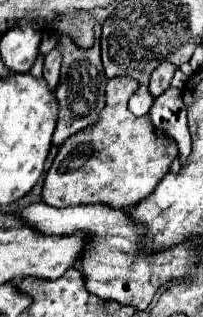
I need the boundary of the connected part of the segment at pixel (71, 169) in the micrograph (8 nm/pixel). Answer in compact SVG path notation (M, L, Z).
M118 76L108 80L106 84L106 106L100 112L100 120L96 120L96 124L84 128L82 132L70 136L58 150L46 180L44 180L44 188L42 188L42 200L48 206L54 208L66 208L66 206L86 206L86 204L106 204L110 208L130 208L134 204L138 204L142 198L146 198L156 186L158 182L164 178L164 174L170 170L172 160L178 154L176 142L174 140L164 140L158 138L154 134L154 126L150 116L134 116L128 110L128 100L130 96L138 90L138 82L134 78L126 78L126 76Z

